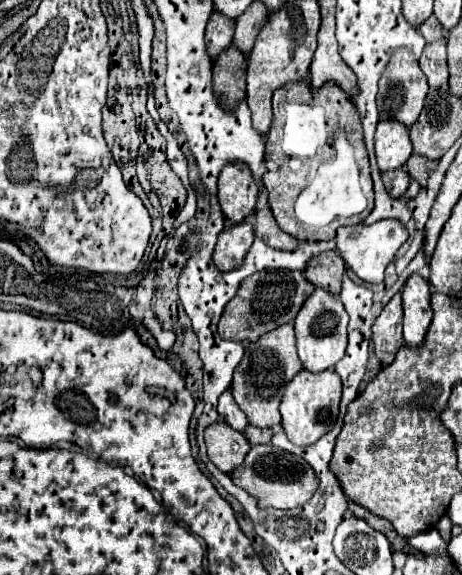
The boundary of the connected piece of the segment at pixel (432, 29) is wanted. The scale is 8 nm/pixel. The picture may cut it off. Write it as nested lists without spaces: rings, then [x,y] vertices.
[[[430,16],[430,18],[420,26],[420,32],[422,32],[422,36],[426,38],[428,44],[430,44],[430,42],[436,42],[436,40],[440,40],[440,38],[446,36],[444,28],[438,24],[438,20],[436,20],[434,16]]]

